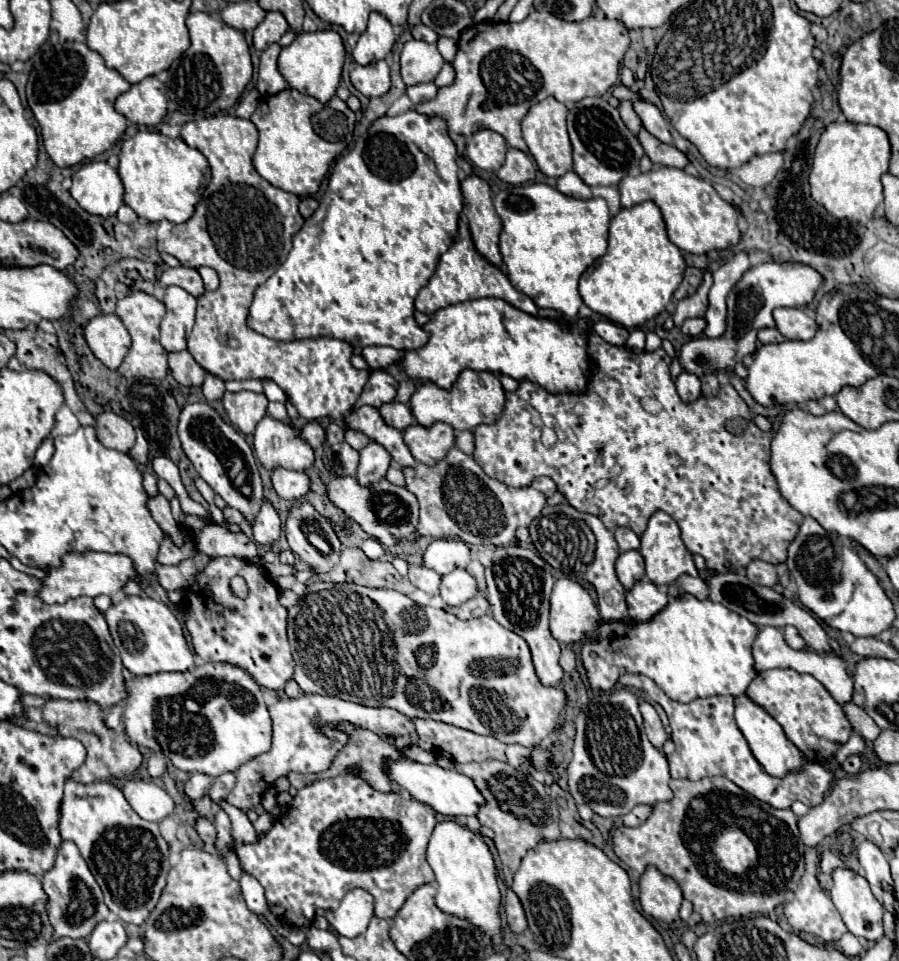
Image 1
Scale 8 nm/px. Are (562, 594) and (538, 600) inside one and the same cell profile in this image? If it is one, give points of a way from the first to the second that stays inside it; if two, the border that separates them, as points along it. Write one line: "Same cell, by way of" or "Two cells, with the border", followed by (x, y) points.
Two cells, with the border (558, 575), (549, 599), (549, 627), (552, 636), (562, 646)

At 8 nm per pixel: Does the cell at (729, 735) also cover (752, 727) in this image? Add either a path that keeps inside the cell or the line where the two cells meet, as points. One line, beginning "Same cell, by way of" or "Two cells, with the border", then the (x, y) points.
Two cells, with the border (735, 697), (734, 716), (737, 727), (742, 731), (754, 758), (760, 763), (764, 772), (767, 772), (774, 778)

